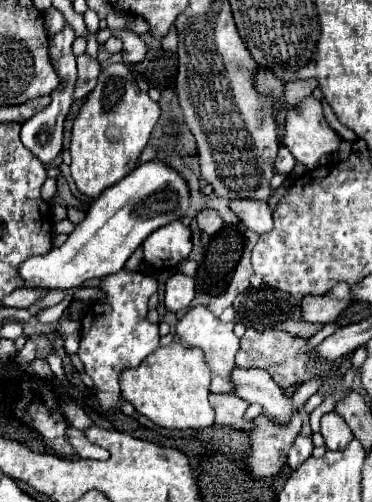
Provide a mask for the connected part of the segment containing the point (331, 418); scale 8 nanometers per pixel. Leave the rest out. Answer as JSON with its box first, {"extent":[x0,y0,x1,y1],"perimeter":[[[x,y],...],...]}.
{"extent":[320,412,354,450],"perimeter":[[[336,412],[324,414],[320,426],[322,426],[320,434],[324,436],[328,450],[344,450],[348,446],[348,442],[352,442],[352,438],[354,438],[350,428],[346,426],[346,422]]]}

